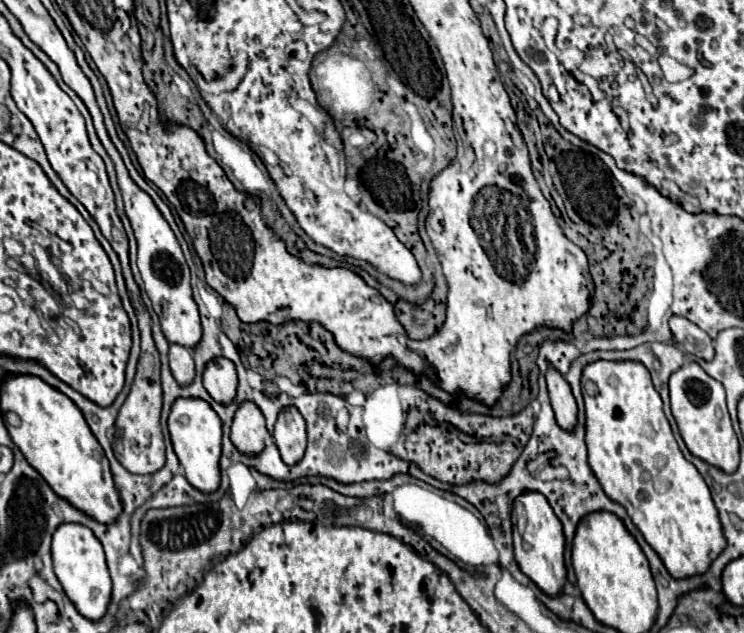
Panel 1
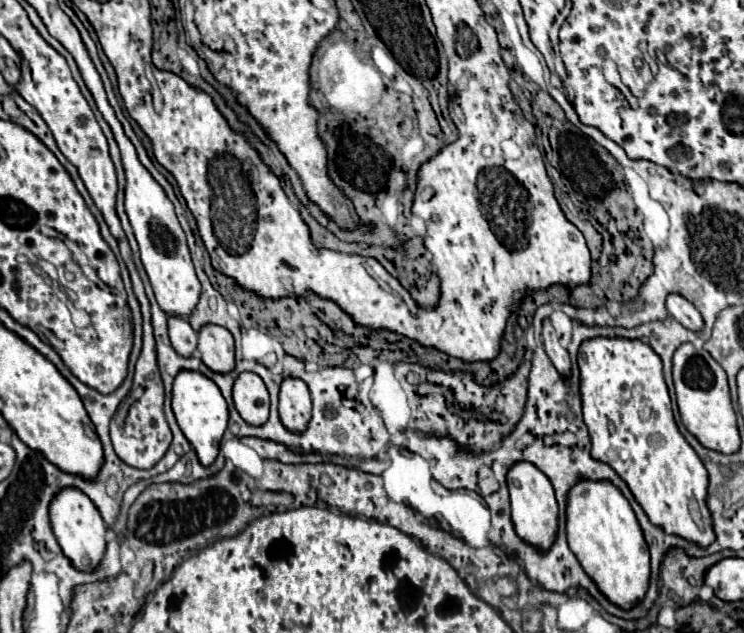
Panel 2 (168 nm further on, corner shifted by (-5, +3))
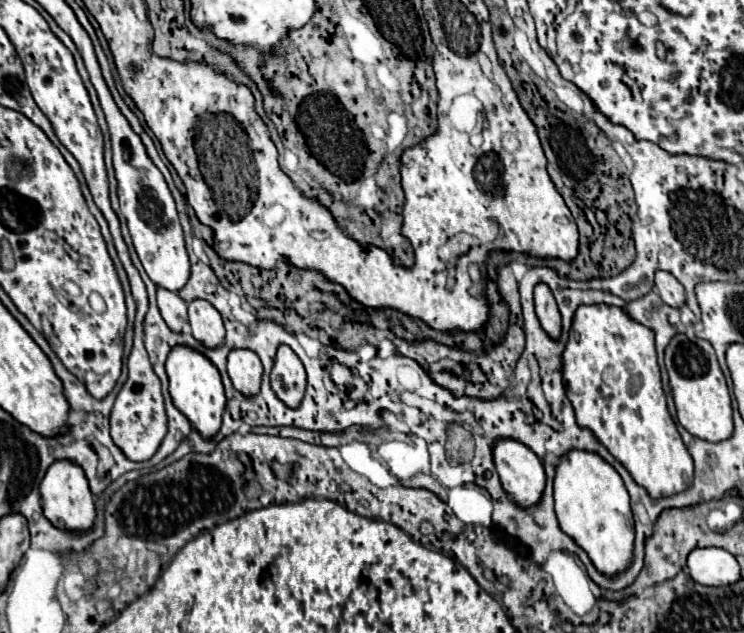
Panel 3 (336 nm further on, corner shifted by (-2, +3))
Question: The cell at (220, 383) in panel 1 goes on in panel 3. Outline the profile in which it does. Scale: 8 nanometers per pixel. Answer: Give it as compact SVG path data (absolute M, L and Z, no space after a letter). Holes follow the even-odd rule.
M194 300L188 304L188 316L192 336L206 348L220 348L226 340L224 324L218 310L206 300Z

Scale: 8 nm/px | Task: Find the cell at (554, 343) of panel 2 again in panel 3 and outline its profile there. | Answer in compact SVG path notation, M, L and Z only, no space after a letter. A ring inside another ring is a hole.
M538 284L536 286L536 290L534 290L534 302L536 302L536 316L538 316L544 332L552 340L558 340L560 338L560 332L562 332L560 312L558 312L556 300L554 300L554 296L548 290L546 284Z

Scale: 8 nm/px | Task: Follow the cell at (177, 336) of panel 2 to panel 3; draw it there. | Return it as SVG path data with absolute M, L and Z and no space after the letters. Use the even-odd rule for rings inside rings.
M158 288L158 308L160 308L160 314L172 332L182 332L182 326L188 320L186 306L188 304L178 294Z

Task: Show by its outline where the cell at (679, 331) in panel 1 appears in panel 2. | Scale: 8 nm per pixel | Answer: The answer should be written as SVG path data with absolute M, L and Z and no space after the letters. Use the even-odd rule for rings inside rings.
M669 294L665 304L667 304L667 312L669 312L675 320L679 320L685 328L689 328L689 330L693 330L693 332L701 332L701 328L703 328L703 318L701 318L699 310L697 310L687 298L683 298L681 294Z

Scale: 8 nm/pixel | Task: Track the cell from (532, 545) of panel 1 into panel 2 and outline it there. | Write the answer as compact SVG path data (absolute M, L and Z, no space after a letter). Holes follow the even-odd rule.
M515 462L507 472L507 486L511 494L511 510L513 510L513 524L517 534L539 548L549 548L557 534L557 500L553 494L553 486L549 478L531 462Z

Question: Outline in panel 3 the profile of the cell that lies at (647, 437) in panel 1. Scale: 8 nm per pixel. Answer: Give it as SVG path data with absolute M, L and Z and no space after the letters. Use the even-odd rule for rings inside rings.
M604 304L580 306L576 310L570 338L562 354L562 376L568 400L576 412L578 426L594 432L598 442L604 444L606 450L630 472L638 486L646 488L654 500L658 500L658 496L674 496L674 492L684 492L690 488L690 480L694 480L694 464L666 408L660 368L656 364L654 332L650 328L630 320L620 308Z

